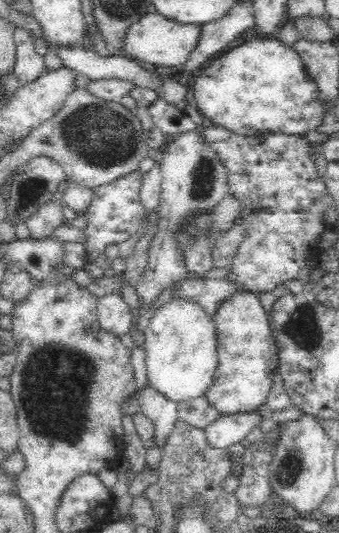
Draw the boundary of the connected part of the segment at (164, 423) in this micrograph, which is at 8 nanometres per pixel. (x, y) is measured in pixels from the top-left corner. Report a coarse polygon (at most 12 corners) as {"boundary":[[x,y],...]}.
{"boundary":[[147,384],[136,396],[164,452],[179,419],[177,403]]}

